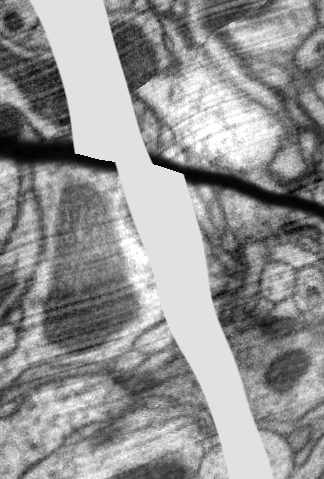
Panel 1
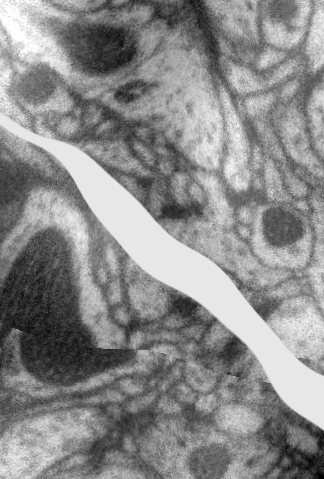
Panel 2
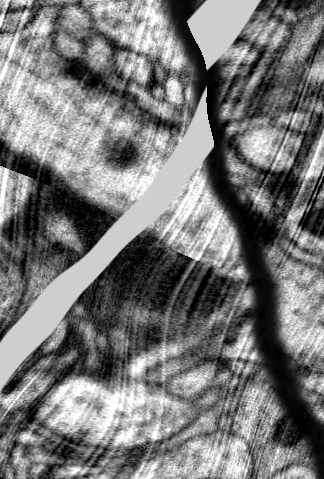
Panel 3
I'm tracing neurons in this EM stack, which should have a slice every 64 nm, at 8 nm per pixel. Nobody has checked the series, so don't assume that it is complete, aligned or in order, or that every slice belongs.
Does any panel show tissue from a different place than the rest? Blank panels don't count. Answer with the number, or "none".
none

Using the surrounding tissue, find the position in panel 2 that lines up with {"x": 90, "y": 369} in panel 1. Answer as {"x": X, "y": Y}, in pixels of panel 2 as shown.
{"x": 73, "y": 402}

